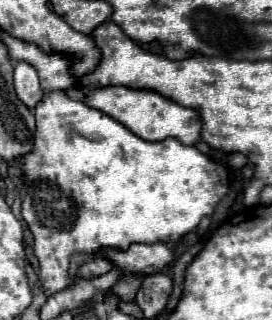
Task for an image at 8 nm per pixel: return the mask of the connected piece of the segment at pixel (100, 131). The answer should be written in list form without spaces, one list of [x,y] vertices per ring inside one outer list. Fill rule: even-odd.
[[[63,90],[45,94],[45,98],[35,106],[35,122],[33,150],[23,156],[21,166],[21,216],[35,238],[33,250],[41,264],[39,280],[43,282],[45,296],[53,296],[71,286],[71,254],[95,254],[95,258],[89,258],[77,268],[79,278],[91,280],[103,276],[113,268],[113,264],[101,254],[101,248],[127,250],[135,242],[153,244],[161,240],[173,244],[193,232],[203,216],[211,216],[217,202],[227,194],[227,168],[209,160],[209,156],[199,152],[195,146],[183,146],[175,138],[165,138],[161,142],[141,140],[121,122],[87,106],[85,102],[71,100]]]

